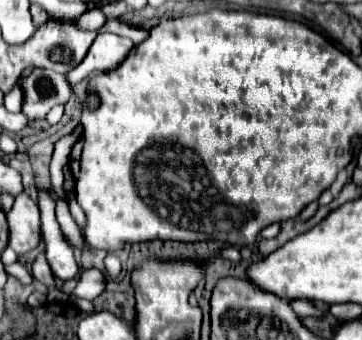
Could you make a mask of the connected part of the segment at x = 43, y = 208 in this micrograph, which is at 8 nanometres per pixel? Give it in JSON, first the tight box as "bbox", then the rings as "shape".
{"bbox":[38,189,80,279],"shape":[[[38,189],[38,207],[42,213],[42,239],[46,241],[46,259],[50,269],[60,279],[72,279],[80,267],[74,257],[72,245],[64,239],[54,215],[54,199],[46,189]]]}

